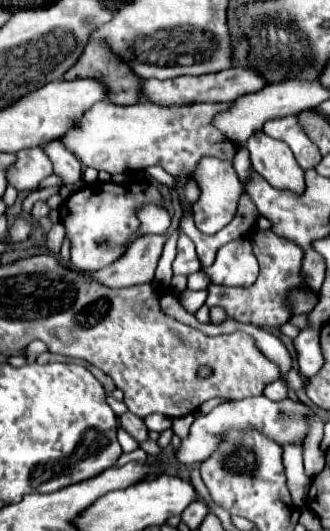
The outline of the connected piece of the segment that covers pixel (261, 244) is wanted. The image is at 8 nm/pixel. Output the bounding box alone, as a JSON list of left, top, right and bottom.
[208,231,304,329]

